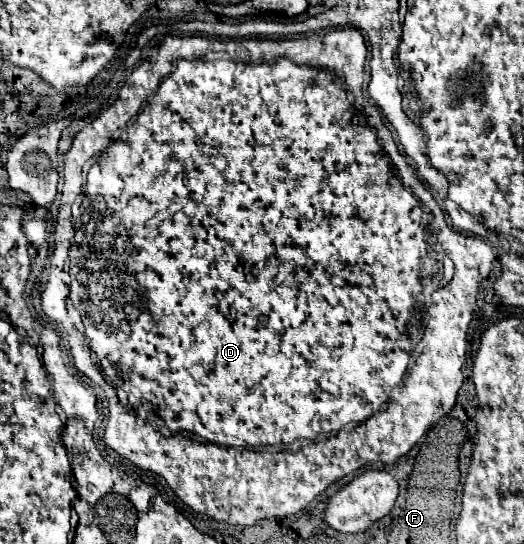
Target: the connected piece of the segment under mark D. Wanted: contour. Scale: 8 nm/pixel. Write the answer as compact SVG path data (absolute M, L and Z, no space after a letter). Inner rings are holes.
M157 25L152 27L153 31L156 31L156 34L154 38L143 47L140 61L135 68L137 67L136 69L138 69L138 65L140 65L144 57L146 59L148 55L152 55L152 53L154 53L154 49L166 41L166 37L172 37L172 61L170 61L170 65L152 65L152 77L150 77L150 73L138 73L138 81L134 79L134 81L132 81L132 85L126 85L125 83L117 100L112 103L112 105L102 109L98 117L92 121L92 123L88 123L82 131L78 131L78 133L76 133L72 147L70 147L70 149L68 149L68 153L64 155L64 179L66 179L66 181L64 181L64 187L62 187L60 213L58 211L57 214L57 224L54 232L55 249L50 259L51 267L48 283L46 283L46 289L42 291L42 311L44 311L46 317L58 323L58 336L60 338L59 345L62 351L62 359L66 365L66 369L68 369L69 373L78 381L78 383L87 389L87 377L83 375L86 375L90 369L96 369L96 363L94 363L92 353L90 353L90 349L92 349L92 351L96 353L96 357L98 357L98 365L100 365L102 375L104 375L104 377L106 377L106 379L108 379L108 381L110 381L110 383L119 390L119 392L117 392L118 397L116 397L116 389L114 389L110 383L104 383L104 387L106 387L106 397L108 397L108 403L110 403L110 405L108 405L108 409L110 409L110 419L108 419L108 425L106 425L106 431L104 431L104 443L106 443L110 449L114 449L120 457L124 457L124 459L128 459L130 463L134 463L138 469L152 471L152 473L156 473L156 475L164 477L164 479L166 479L166 483L170 485L170 489L174 491L174 495L176 495L178 499L182 499L182 501L184 501L190 509L194 509L196 513L206 513L206 515L208 515L208 517L212 517L214 521L218 521L218 523L226 523L226 525L232 525L232 527L254 527L256 523L260 523L260 521L264 521L264 519L282 519L282 517L286 517L286 515L294 515L294 513L298 513L298 511L300 511L300 509L304 509L304 507L306 507L306 505L308 505L314 497L318 497L322 491L326 491L326 489L328 489L334 481L338 481L338 479L342 479L342 477L346 477L346 475L350 475L350 473L356 473L356 471L366 469L366 467L374 467L374 465L378 465L378 463L382 463L382 465L392 465L392 463L396 463L396 461L398 461L398 457L406 455L412 447L421 441L423 436L426 434L426 431L433 427L438 419L442 419L444 415L448 415L448 413L452 411L452 407L456 405L458 389L462 387L462 381L464 381L464 377L462 377L462 365L464 365L464 361L466 361L466 331L468 331L468 323L470 323L472 313L474 313L474 309L476 309L476 295L478 295L478 289L480 289L480 281L482 281L482 279L490 273L490 267L492 267L492 261L494 261L494 253L492 253L492 247L490 247L484 239L480 239L480 237L472 237L472 235L462 235L462 233L458 233L458 231L454 231L454 229L450 229L450 227L446 225L444 215L442 215L442 209L440 209L440 207L438 207L438 203L434 201L432 193L430 193L430 191L428 191L428 189L420 183L421 181L418 181L418 179L414 177L412 167L410 167L410 165L406 163L406 159L398 153L396 143L394 143L394 139L392 139L392 133L388 131L388 127L386 127L386 125L384 125L384 121L382 121L380 109L378 109L376 105L368 103L368 101L362 97L360 87L362 87L362 81L364 81L366 45L364 45L364 37L362 37L362 33L360 33L358 29L339 29L323 33L305 33L298 34L296 38L286 37L275 40L256 37L249 38L249 61L264 61L264 63L236 63L236 61L226 61L226 59L220 59L220 61L206 61L203 57L205 55L201 50L203 49L203 42L206 40L204 36L193 35L180 37L168 34L164 37L164 39L158 42ZM338 75L344 79L344 83L346 83L346 87L348 87L348 91L350 91L350 93L354 93L354 97L356 97L356 105L358 105L358 109L362 109L362 111L366 113L368 123L364 121L364 113L360 113L360 111L358 111L358 109L356 109L356 107L348 101L348 95L346 95L344 83L340 81L340 77L338 77ZM376 135L380 137L380 141L382 141L382 145L384 145L384 151L390 155L390 159L392 159L392 163L394 163L394 167L396 167L396 173L402 177L404 185L408 185L408 189L412 189L412 191L416 193L416 197L420 197L420 201L424 201L424 205L428 205L428 207L432 209L432 213L434 213L434 217L436 217L436 219L434 219L434 221L436 221L436 223L434 223L434 229L436 229L436 233L438 233L438 241L442 241L442 245L436 245L436 235L432 233L432 215L430 215L430 209L428 209L428 207L424 207L418 199L414 199L414 195L406 191L406 187L402 185L402 181L400 181L398 177L394 177L394 173L392 173L392 169L390 169L390 161L388 161L386 153L382 151L382 147L380 147L380 143L378 143L378 137L376 137ZM94 155L100 155L100 159L96 162L91 162L92 165L88 170L86 182L84 182L82 176L84 163L88 163L86 161L90 161ZM442 247L444 247L446 255L448 255L448 257L454 261L454 265L456 265L456 273L454 273L452 281L444 287L444 291L446 291L448 299L442 299L442 301L440 301L440 299L434 299L434 305L430 307L430 321L428 321L428 325L426 325L424 337L420 339L420 343L418 343L418 335L410 341L408 327L410 327L410 321L412 321L412 311L414 311L414 309L420 309L420 307L424 309L424 303L422 303L422 299L420 299L420 297L431 297L436 289L440 287L440 281L442 281L442 277L444 277L444 275L442 275L442 257L444 257ZM69 267L72 269L72 277L70 277L72 281L70 281L70 288L68 283L65 283L62 278L62 275L64 275L65 271L69 270ZM410 351L414 351L414 353L412 353L412 365L410 365L410 371L408 371L408 375L406 375L408 361L410 361ZM64 354L72 354L72 357L74 357L74 364L65 359L65 357L63 357Z

